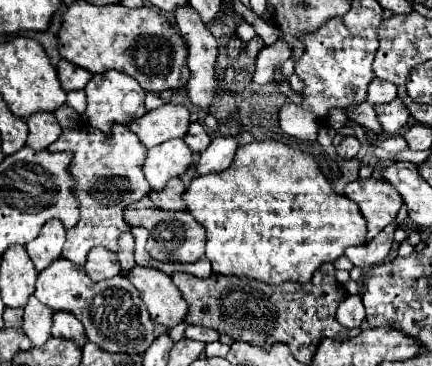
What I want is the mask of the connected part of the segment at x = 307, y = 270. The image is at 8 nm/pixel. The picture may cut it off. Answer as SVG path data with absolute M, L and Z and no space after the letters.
M267 139L267 141L253 141L247 145L241 145L233 157L233 163L219 173L207 173L201 177L195 177L187 191L183 193L183 201L187 203L187 211L205 227L207 231L207 259L213 265L215 273L221 275L235 275L235 277L251 277L255 281L263 281L263 283L271 283L271 285L279 285L285 281L297 281L297 283L305 283L313 277L313 273L327 261L335 261L337 257L343 255L343 251L349 245L359 245L365 243L365 219L359 213L359 207L347 197L347 195L339 195L335 193L331 181L325 177L325 173L321 171L319 163L315 161L315 157L311 153L303 153L299 149L293 149L281 141L275 139Z

